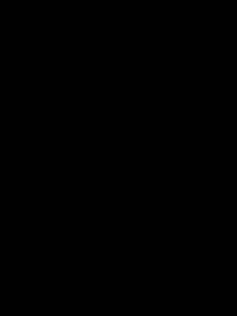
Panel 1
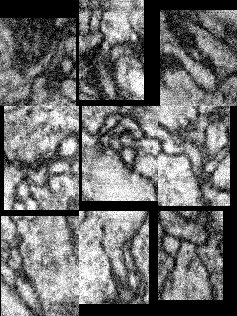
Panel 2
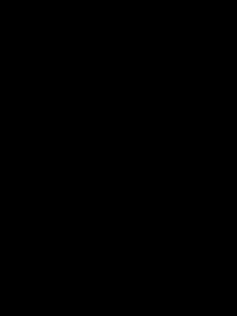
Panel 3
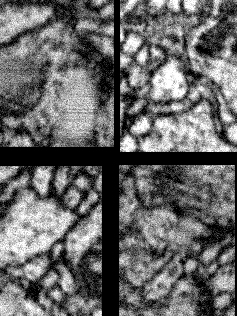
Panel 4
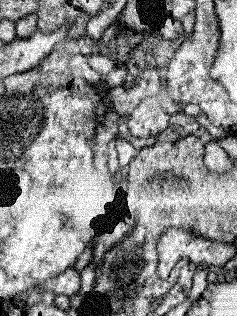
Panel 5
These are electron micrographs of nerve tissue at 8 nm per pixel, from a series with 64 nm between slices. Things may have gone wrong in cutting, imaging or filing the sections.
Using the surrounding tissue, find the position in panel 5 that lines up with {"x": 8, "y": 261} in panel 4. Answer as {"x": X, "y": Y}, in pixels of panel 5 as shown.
{"x": 32, "y": 280}

